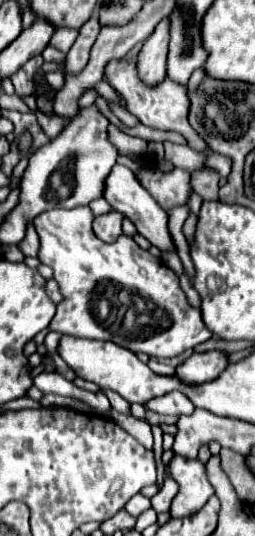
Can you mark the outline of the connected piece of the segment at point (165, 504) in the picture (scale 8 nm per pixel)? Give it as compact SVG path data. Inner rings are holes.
M166 477L164 487L150 499L152 501L152 509L156 513L168 513L170 511L170 503L172 503L176 491L178 491L178 483L174 483L172 477Z

